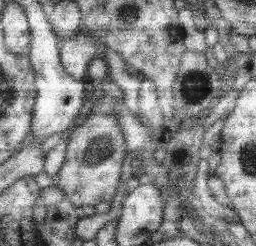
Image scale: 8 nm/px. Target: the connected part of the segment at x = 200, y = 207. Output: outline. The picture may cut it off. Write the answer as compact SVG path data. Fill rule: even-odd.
M200 159L200 163L196 167L198 167L196 169L196 179L194 179L194 185L192 185L192 209L200 217L200 223L208 229L214 227L220 221L240 223L238 217L230 211L230 207L220 205L210 195L210 191L206 187L206 179L208 179L208 171L210 171L206 159Z

